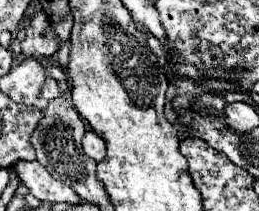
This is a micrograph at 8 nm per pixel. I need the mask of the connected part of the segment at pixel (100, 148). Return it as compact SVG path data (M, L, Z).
M88 130L88 132L84 134L82 146L84 146L84 152L86 152L92 160L96 160L96 162L100 162L100 160L104 158L104 154L106 154L106 144L104 144L104 140L102 140L100 136L96 136L92 130Z

